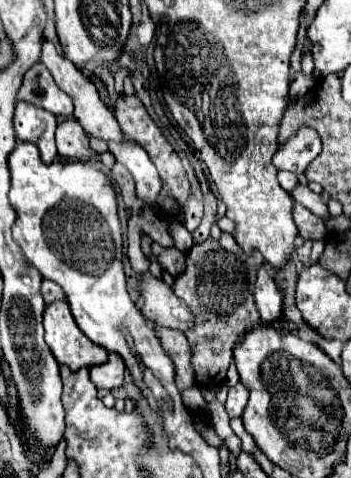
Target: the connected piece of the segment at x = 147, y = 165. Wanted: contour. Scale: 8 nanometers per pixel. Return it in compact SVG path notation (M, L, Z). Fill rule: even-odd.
M130 140L108 142L108 150L114 154L116 162L124 164L130 170L130 174L134 176L138 198L144 200L146 204L156 202L154 198L158 196L158 192L162 188L162 180L156 172L156 166L150 162L146 150L142 150L142 146L138 146L136 142L130 142Z

